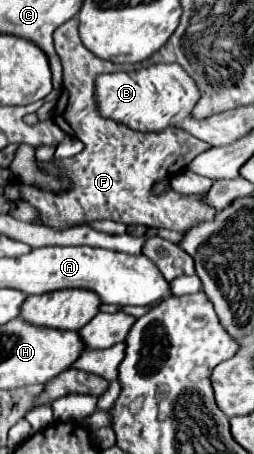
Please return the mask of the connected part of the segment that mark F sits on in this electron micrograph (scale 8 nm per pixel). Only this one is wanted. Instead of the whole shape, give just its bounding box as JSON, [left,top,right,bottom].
[21,19,215,233]

